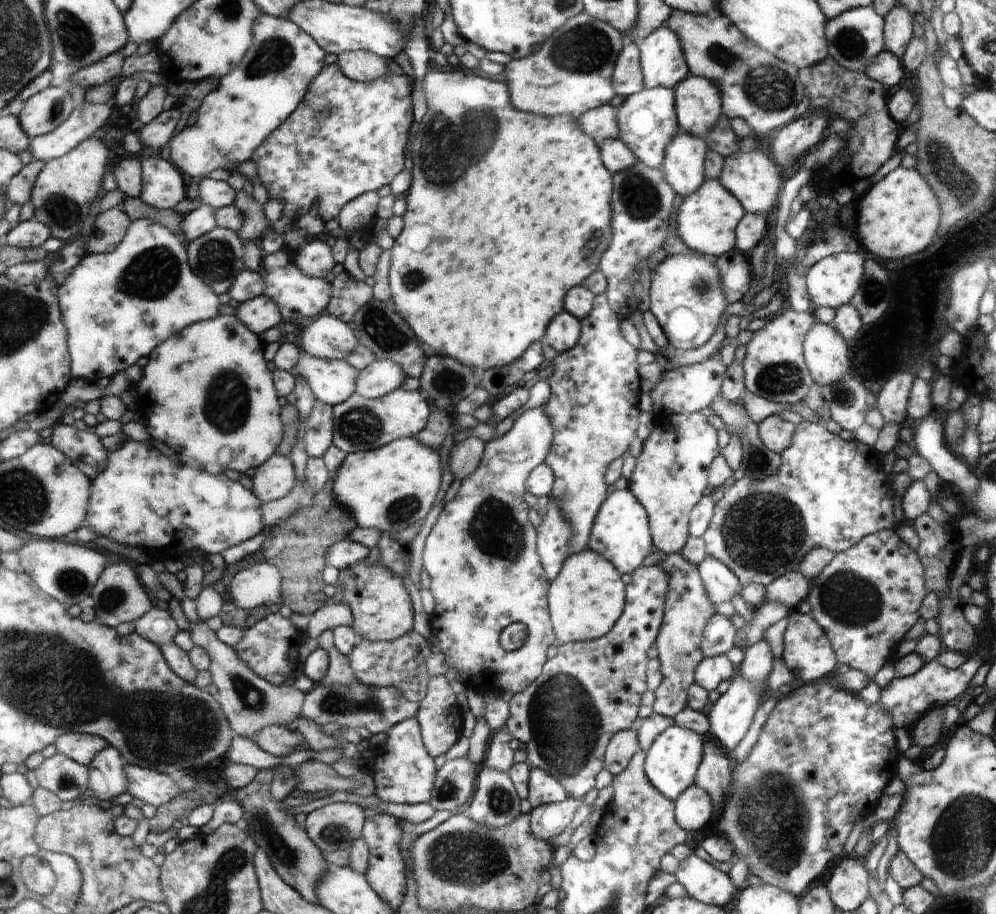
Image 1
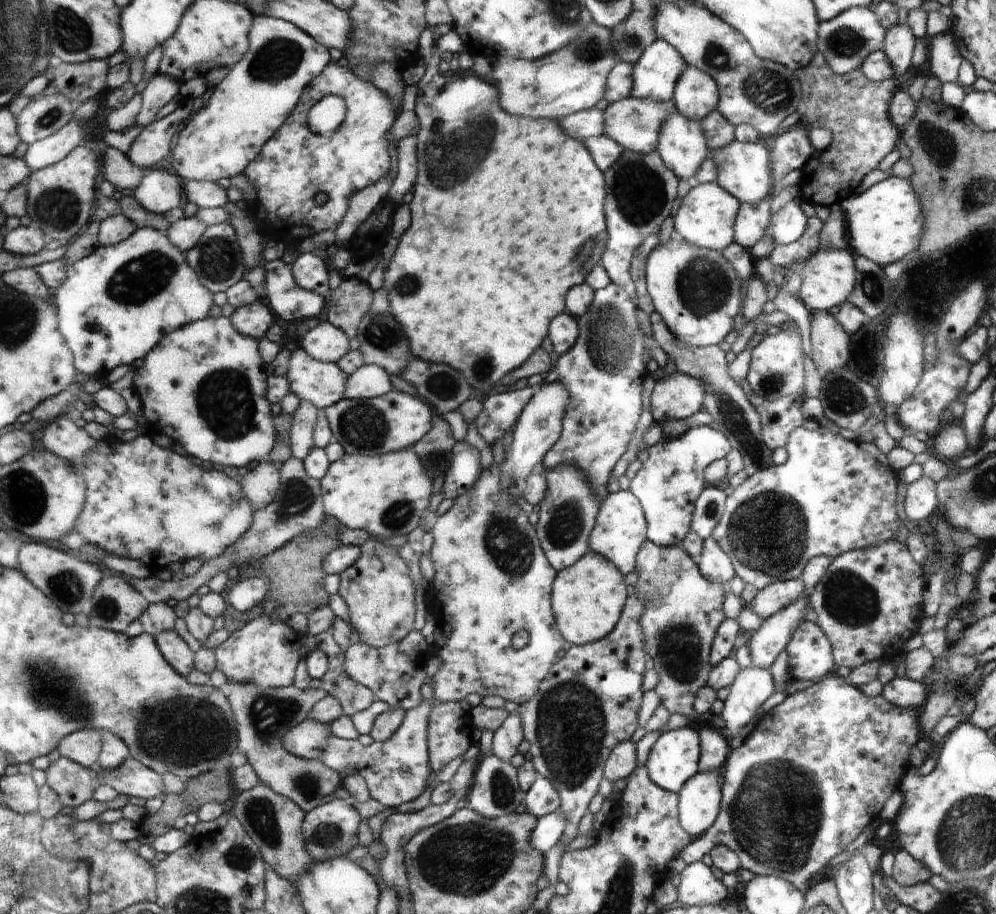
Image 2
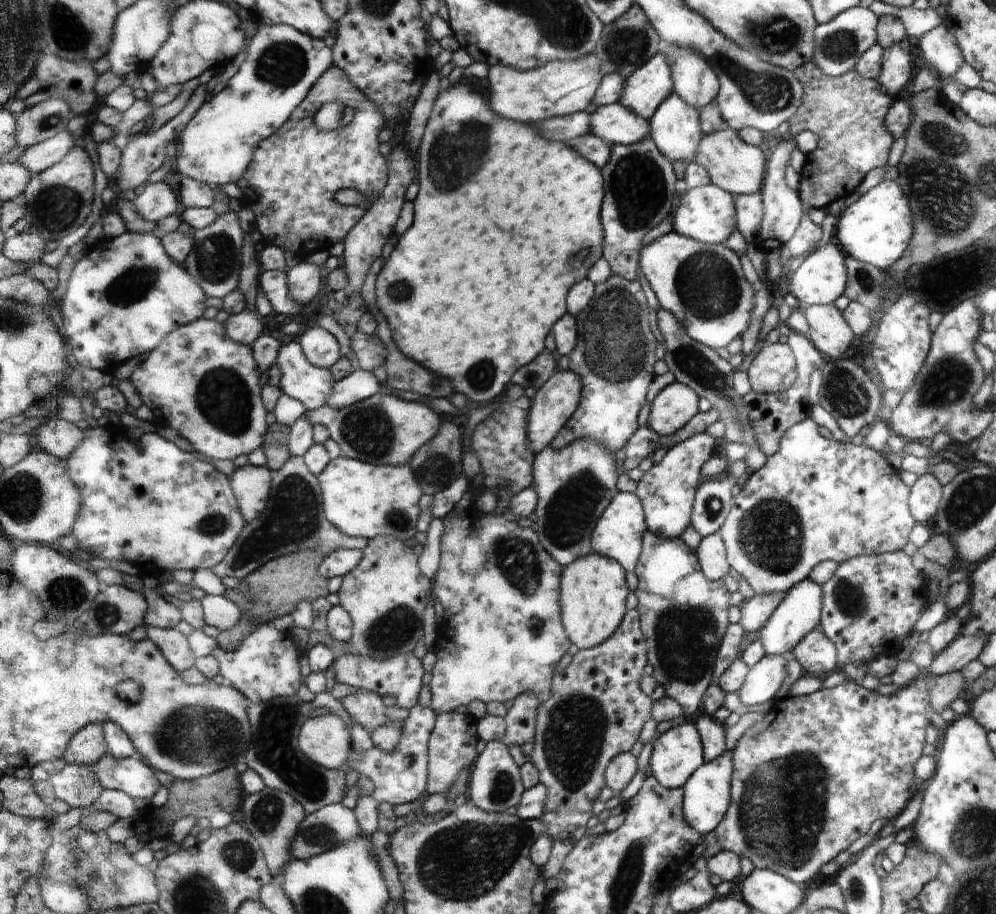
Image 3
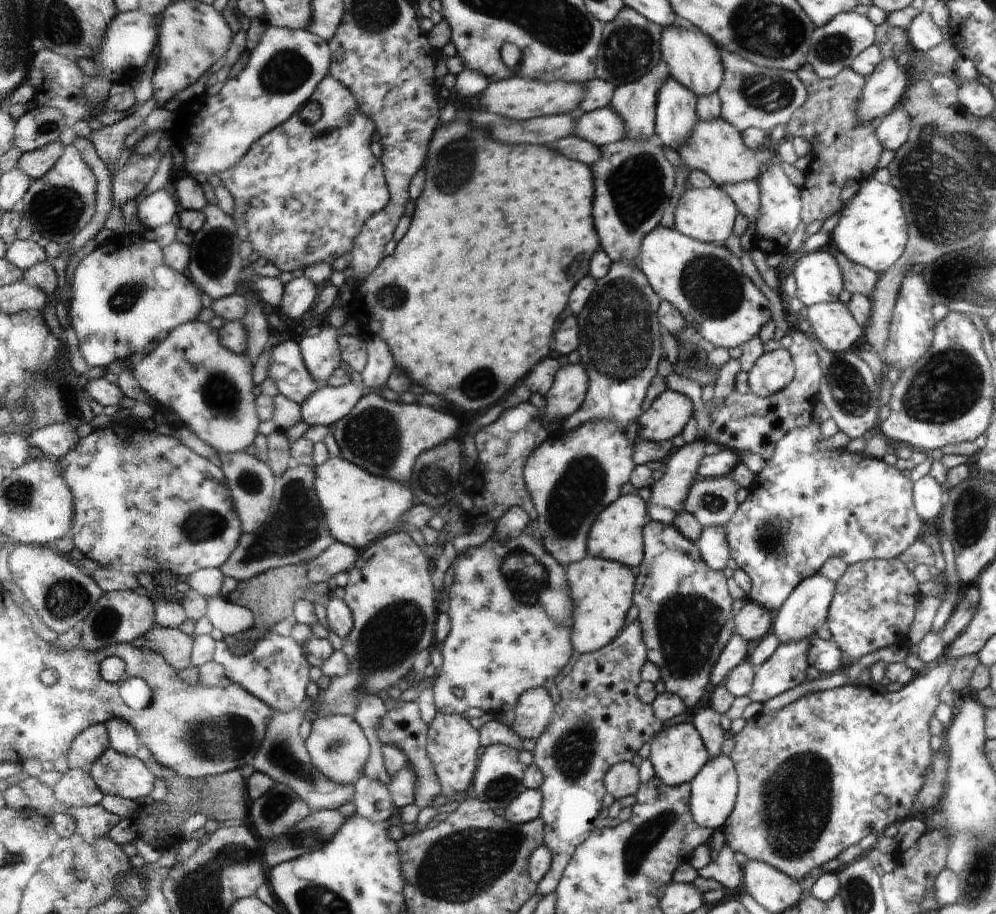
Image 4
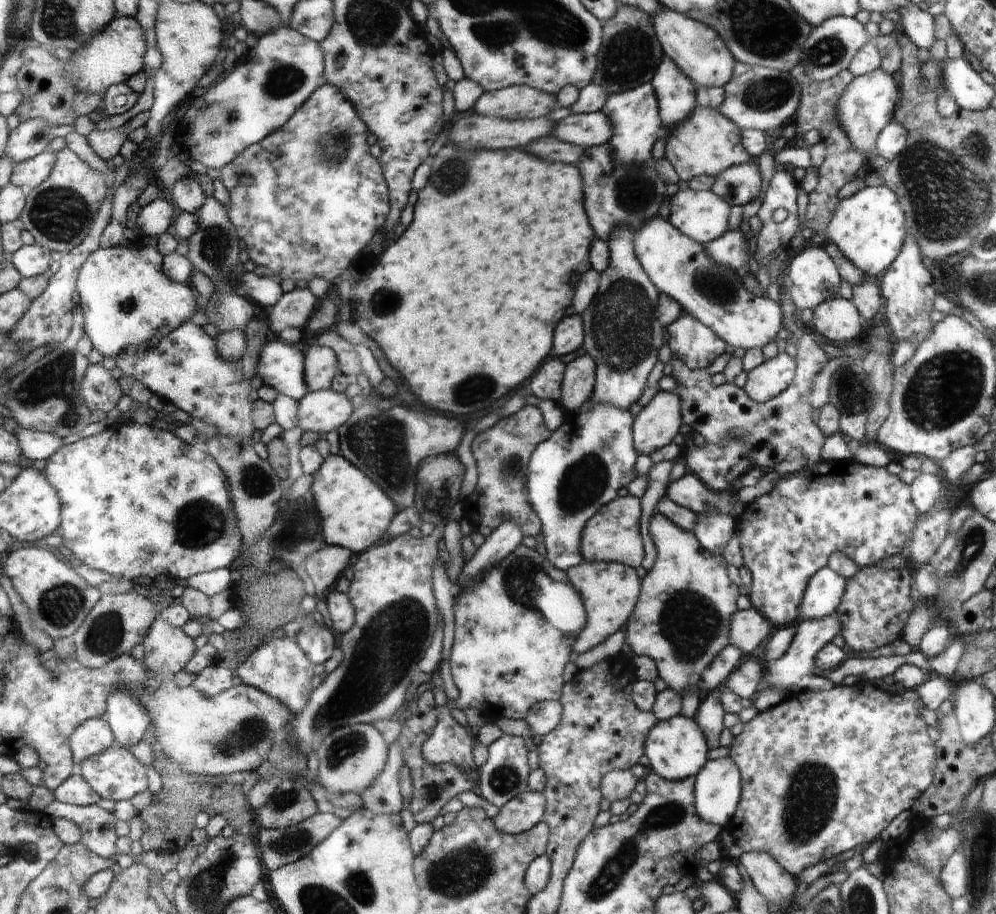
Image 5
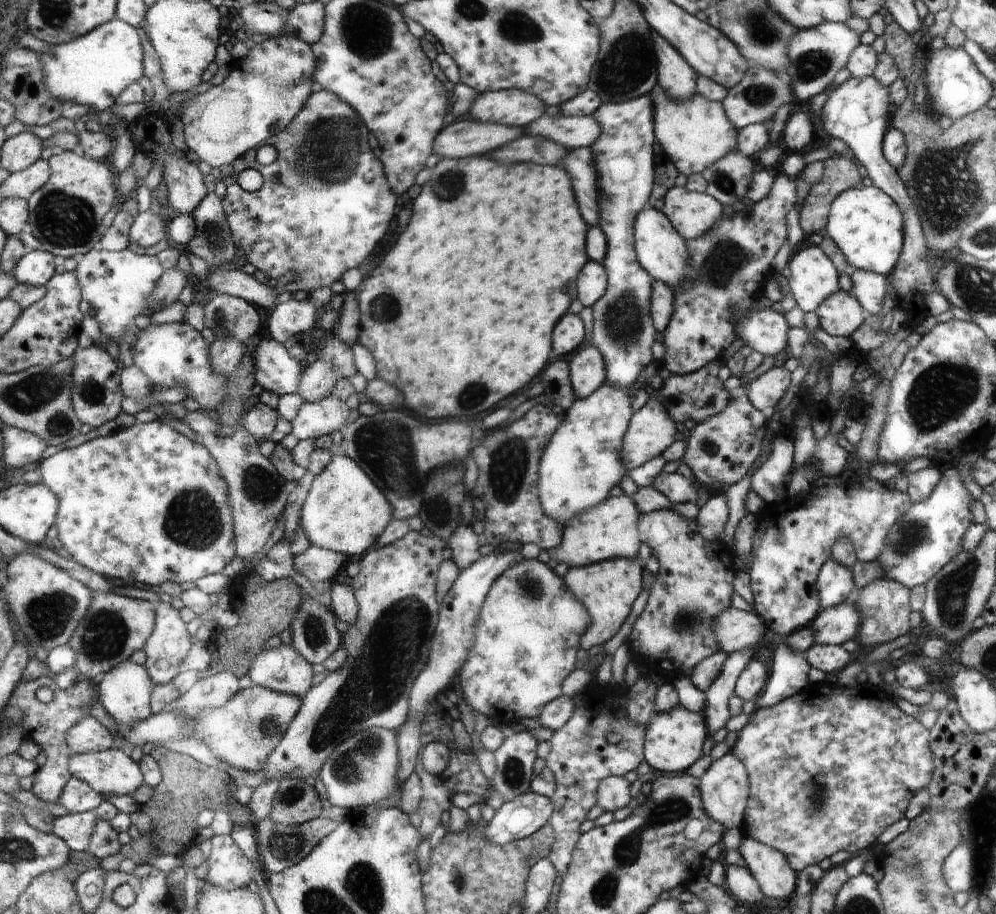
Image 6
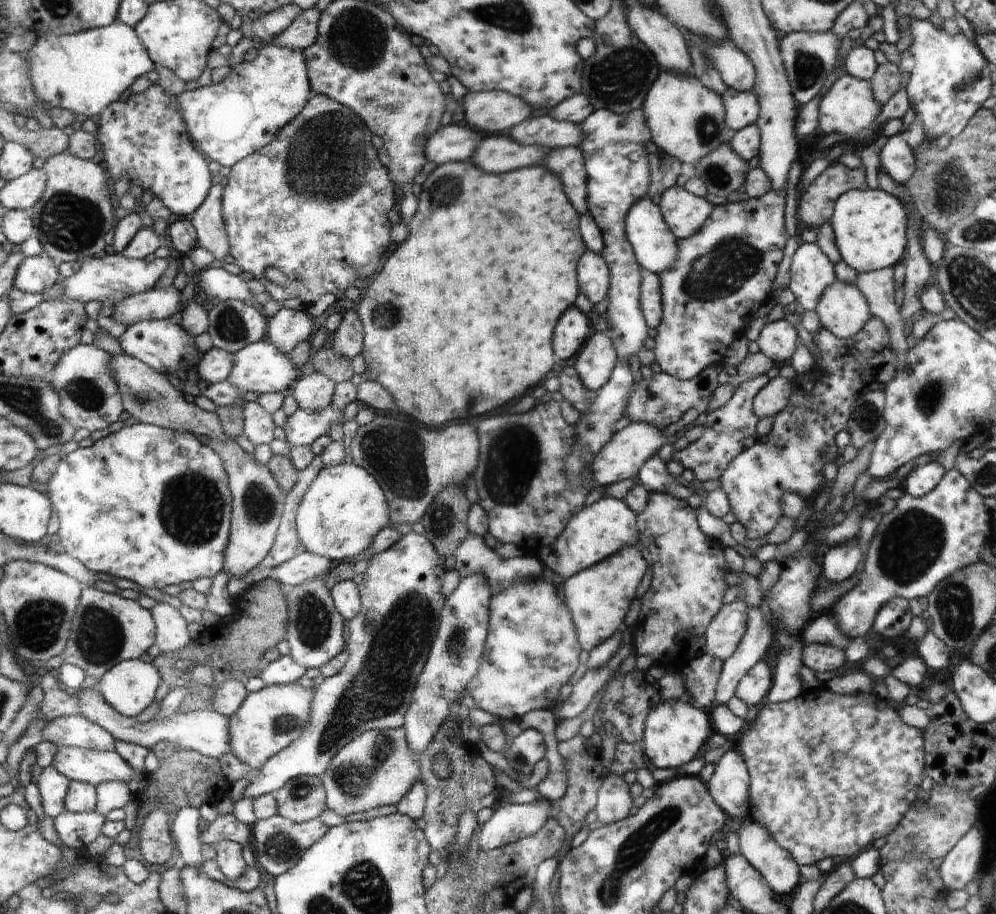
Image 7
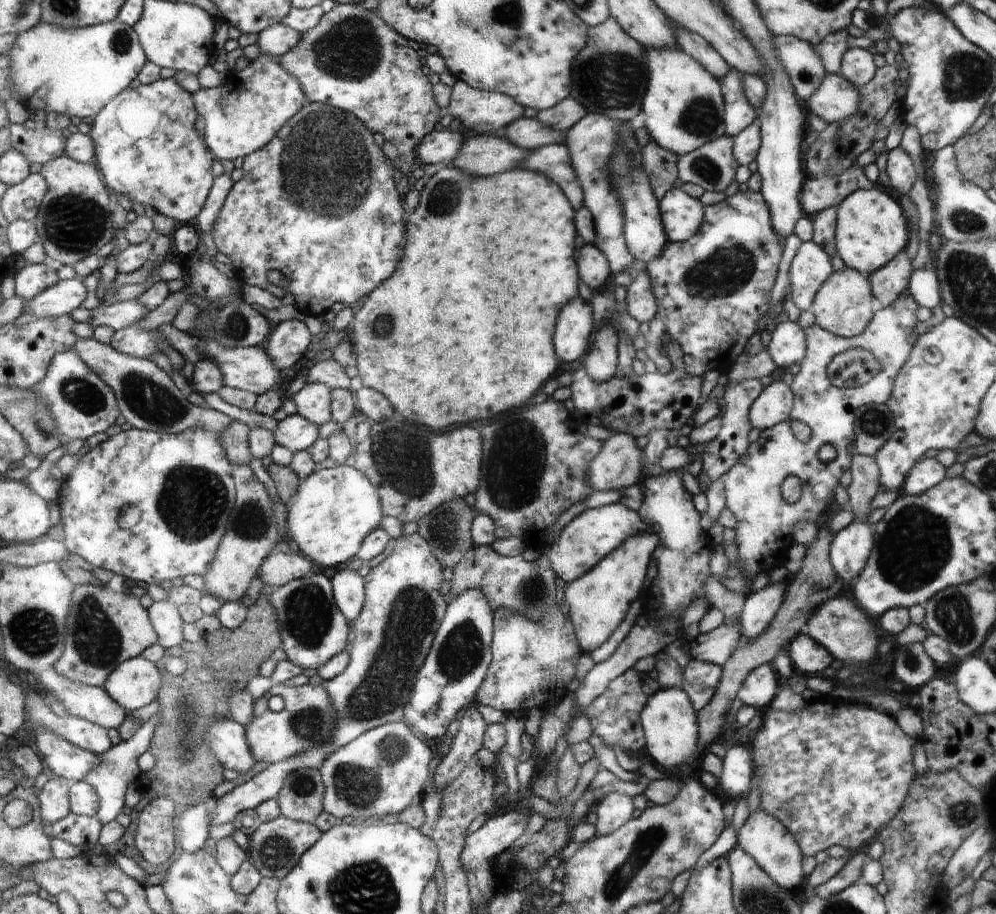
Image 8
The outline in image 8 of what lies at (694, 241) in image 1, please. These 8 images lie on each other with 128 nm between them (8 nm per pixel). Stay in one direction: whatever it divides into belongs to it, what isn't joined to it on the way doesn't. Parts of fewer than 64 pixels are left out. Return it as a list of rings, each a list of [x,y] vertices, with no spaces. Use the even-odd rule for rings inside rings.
[[[672,187],[661,200],[668,241],[684,242],[697,234],[705,221],[704,206],[680,187]]]

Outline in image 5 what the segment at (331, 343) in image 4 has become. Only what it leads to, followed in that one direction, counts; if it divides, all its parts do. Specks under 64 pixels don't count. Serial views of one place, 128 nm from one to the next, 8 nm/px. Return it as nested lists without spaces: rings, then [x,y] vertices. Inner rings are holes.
[[[326,346],[304,347],[305,384],[309,391],[331,389],[340,371],[340,359],[332,348]]]

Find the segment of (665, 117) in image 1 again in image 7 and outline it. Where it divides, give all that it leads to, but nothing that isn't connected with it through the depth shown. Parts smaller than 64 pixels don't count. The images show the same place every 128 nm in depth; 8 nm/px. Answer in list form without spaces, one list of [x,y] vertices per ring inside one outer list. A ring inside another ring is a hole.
[[[550,115],[526,118],[514,130],[511,136],[526,146],[543,146],[546,150],[576,147],[585,138],[582,127],[573,122],[560,122]]]

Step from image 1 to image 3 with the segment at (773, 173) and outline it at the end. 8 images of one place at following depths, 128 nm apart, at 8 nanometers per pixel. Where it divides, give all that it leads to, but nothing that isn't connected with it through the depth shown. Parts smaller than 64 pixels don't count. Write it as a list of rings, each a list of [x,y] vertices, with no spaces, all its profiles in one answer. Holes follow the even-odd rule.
[[[729,127],[723,130],[706,134],[700,143],[694,160],[708,172],[711,184],[721,187],[737,196],[759,193],[765,185],[764,172],[767,172],[766,156],[758,146],[744,143]]]

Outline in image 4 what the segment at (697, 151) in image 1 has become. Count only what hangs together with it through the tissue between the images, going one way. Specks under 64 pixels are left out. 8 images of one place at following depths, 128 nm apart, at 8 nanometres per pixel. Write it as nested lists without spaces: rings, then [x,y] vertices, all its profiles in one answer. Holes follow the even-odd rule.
[[[672,75],[661,86],[656,110],[656,141],[678,149],[689,140],[700,116],[697,114],[698,98],[692,90],[682,86]]]

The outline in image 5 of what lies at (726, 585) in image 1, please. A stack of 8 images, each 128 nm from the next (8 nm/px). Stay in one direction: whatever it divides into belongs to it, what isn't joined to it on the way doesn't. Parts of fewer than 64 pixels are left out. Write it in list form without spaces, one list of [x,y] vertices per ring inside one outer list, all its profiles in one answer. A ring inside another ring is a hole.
[[[709,513],[698,516],[692,533],[710,555],[722,555],[735,531],[736,520],[732,515]]]

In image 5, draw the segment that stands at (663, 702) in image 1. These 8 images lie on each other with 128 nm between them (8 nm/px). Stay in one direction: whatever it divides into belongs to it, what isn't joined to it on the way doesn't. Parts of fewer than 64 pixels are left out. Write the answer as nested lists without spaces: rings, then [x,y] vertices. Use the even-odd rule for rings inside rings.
[[[655,513],[650,520],[650,536],[656,549],[656,562],[654,566],[648,570],[648,574],[642,578],[642,593],[638,600],[633,613],[633,617],[629,619],[629,626],[627,629],[626,646],[632,650],[637,656],[649,657],[655,664],[658,670],[659,678],[664,680],[668,689],[674,690],[681,696],[688,690],[694,690],[696,686],[701,684],[701,674],[705,673],[712,663],[721,655],[721,651],[730,644],[729,630],[732,628],[732,619],[738,610],[742,610],[742,606],[738,606],[738,598],[742,598],[742,586],[738,586],[738,582],[734,582],[734,578],[730,578],[730,562],[726,562],[726,558],[722,555],[710,555],[701,542],[690,531],[681,530],[676,523],[670,519],[665,518],[664,515]]]

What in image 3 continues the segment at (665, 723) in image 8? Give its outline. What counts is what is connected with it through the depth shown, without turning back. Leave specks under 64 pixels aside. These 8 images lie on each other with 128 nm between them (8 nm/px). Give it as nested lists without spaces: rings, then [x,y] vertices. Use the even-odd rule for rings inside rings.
[[[685,724],[672,727],[660,734],[654,742],[650,770],[657,782],[668,789],[678,789],[685,786],[693,774],[705,763],[704,746],[701,742],[700,732],[695,724]]]

